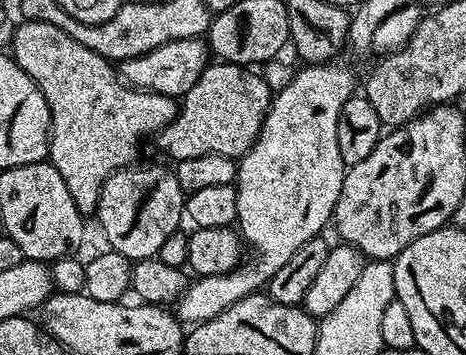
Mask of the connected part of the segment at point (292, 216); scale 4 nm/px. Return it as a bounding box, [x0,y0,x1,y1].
[173,62,357,325]

